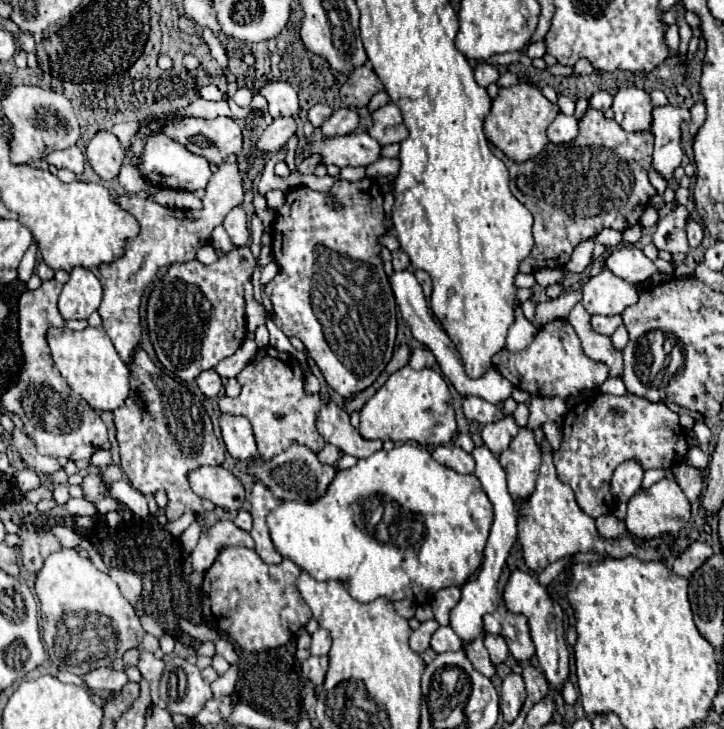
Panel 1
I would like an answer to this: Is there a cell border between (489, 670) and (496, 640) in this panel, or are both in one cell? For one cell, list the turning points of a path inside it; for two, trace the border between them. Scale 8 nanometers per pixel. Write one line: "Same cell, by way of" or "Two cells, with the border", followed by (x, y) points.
Two cells, with the border (483, 635), (483, 643), (486, 647), (486, 650), (489, 652), (490, 660), (492, 661), (492, 664), (495, 664), (497, 667)

